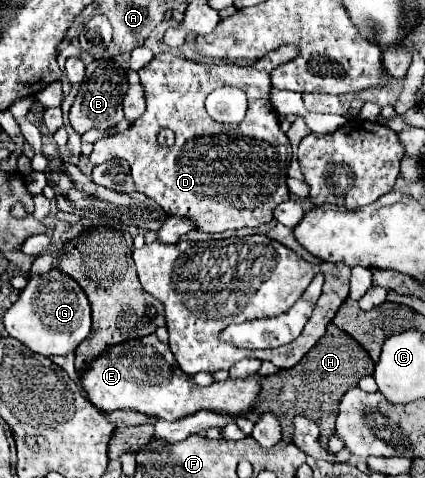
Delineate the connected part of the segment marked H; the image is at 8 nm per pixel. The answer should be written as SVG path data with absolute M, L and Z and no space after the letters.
M333 323L327 327L325 337L317 341L317 345L291 369L283 369L277 375L263 377L259 381L259 399L253 405L253 409L247 411L247 419L257 421L261 413L269 411L275 413L281 421L283 439L293 441L293 417L301 415L311 421L315 421L321 429L321 441L327 445L329 435L335 431L335 419L337 419L337 407L345 391L355 387L361 377L373 375L375 363L371 361L369 353L345 331L337 329Z

